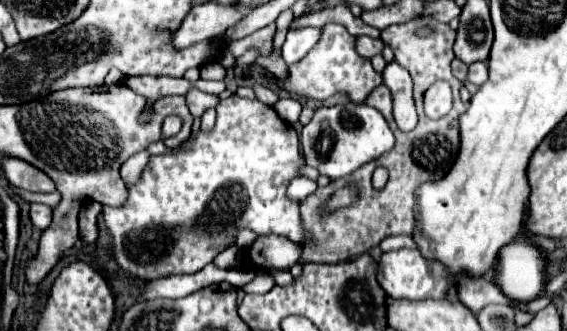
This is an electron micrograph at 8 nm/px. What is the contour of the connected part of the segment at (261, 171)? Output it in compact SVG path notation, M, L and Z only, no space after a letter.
M232 95L228 99L222 99L218 105L216 105L216 125L210 133L198 133L194 143L180 151L180 153L174 153L174 155L158 155L158 157L152 157L150 165L144 169L142 173L142 179L136 183L136 185L128 185L128 201L122 205L122 207L104 207L104 221L112 233L112 247L114 247L114 259L120 263L120 267L136 277L142 277L142 279L162 279L162 277L170 277L170 275L180 275L180 273L196 273L200 271L202 267L206 267L208 263L214 261L214 257L224 251L226 247L234 245L236 243L236 235L242 227L248 227L252 229L254 233L258 235L282 235L282 237L288 237L290 241L294 243L302 243L302 227L300 227L300 213L298 213L298 203L288 199L286 197L286 189L290 185L292 179L300 177L300 167L304 165L304 155L300 157L300 141L298 141L298 133L296 129L286 123L284 119L278 117L278 113L256 101L256 99L242 99L238 95Z

